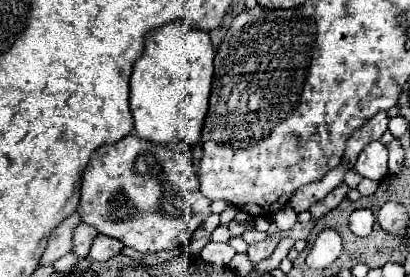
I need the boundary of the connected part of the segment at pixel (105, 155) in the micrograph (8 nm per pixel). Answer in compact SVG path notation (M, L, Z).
M127 135L119 143L103 145L91 155L89 165L83 171L79 215L85 223L97 227L99 233L119 239L125 247L133 247L139 253L157 253L177 245L187 245L195 229L211 215L211 199L199 191L193 163L183 153Z

